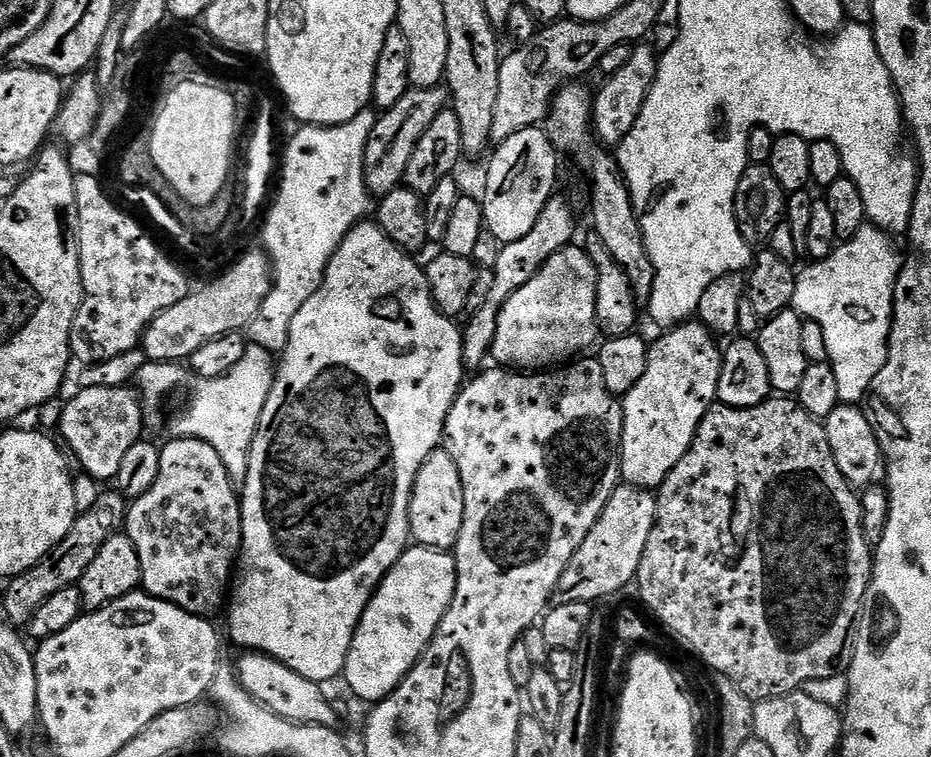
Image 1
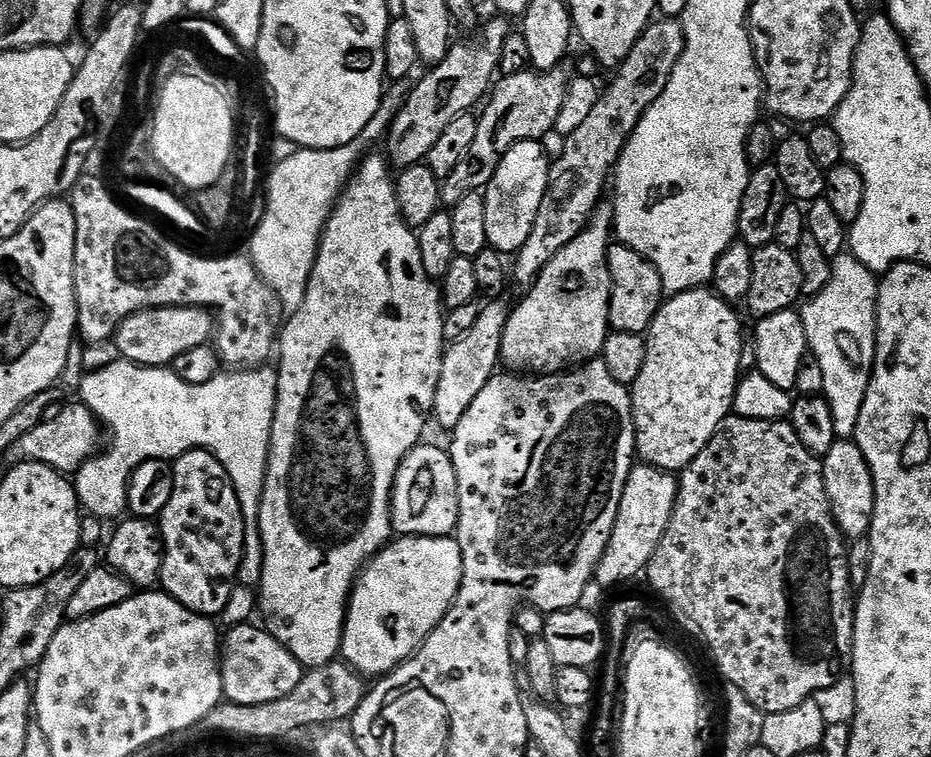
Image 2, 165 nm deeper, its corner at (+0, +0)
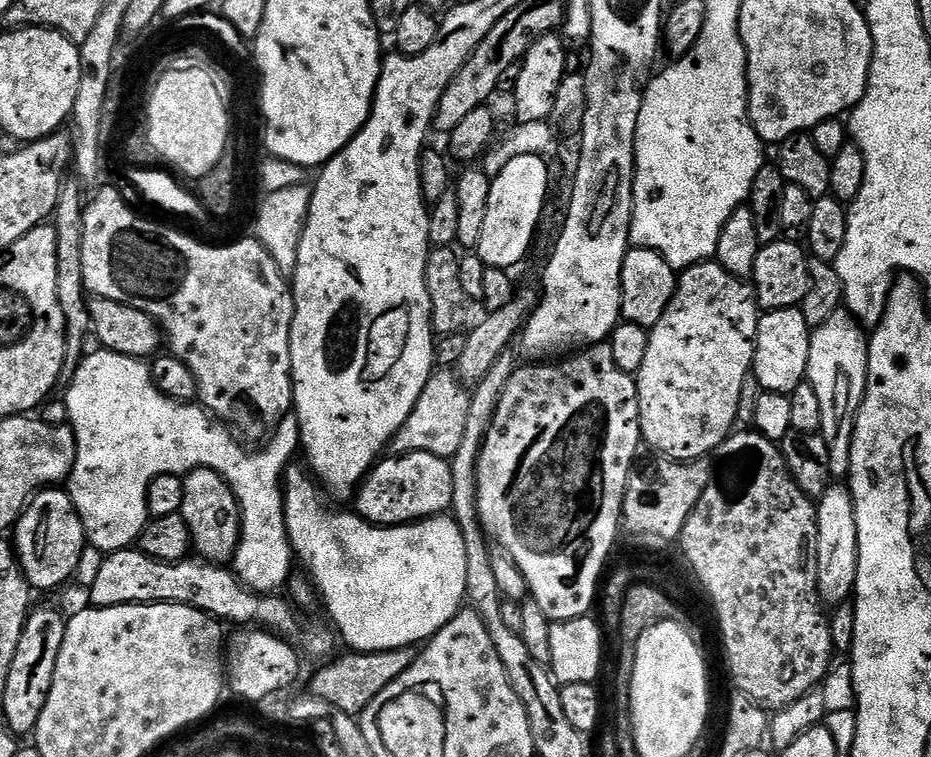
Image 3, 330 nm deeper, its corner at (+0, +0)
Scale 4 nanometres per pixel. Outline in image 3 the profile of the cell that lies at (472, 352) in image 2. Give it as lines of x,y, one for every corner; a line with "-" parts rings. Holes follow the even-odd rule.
436,370
426,382
410,418
398,430
390,445
393,453
429,452
435,456
450,458
458,454
462,438
466,434
468,419
472,416
472,397
459,376
452,370

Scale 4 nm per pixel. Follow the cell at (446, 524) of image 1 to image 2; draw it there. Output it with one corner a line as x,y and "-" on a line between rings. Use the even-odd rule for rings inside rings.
421,442
409,450
398,466
396,481
392,487
392,530
402,536
452,536
460,517
458,474
454,474
454,462
447,451

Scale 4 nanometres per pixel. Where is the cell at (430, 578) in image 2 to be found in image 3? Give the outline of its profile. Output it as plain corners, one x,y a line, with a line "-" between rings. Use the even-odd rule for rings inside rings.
296,467
284,473
288,543
299,563
308,567
307,575
319,599
324,599
339,639
357,652
410,648
431,640
466,600
466,542
455,519
441,514
410,524
377,526
352,510
331,512
324,508
317,481

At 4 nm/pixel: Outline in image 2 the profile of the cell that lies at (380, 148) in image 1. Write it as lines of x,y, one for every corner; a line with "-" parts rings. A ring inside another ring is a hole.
495,19
485,26
481,40
472,40
469,44
453,43
444,61
429,67
425,71
428,73
413,83
412,92
388,128
386,159
393,169
425,163
446,126
450,126
458,114
472,112
475,104
479,105
489,95
494,84
492,75
497,75
500,66
502,42
506,42
510,31
507,19

